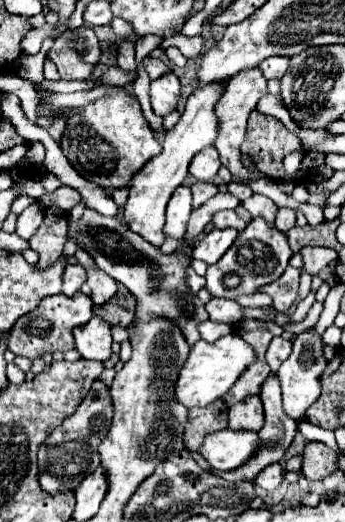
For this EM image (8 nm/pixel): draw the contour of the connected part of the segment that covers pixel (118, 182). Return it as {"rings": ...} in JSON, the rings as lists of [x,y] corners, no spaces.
{"rings":[[[115,88],[95,102],[83,108],[73,108],[67,114],[67,126],[61,136],[61,150],[69,164],[85,180],[105,190],[115,190],[129,186],[133,174],[161,152],[161,144],[155,140],[147,120],[143,118],[137,98],[123,88]]]}

